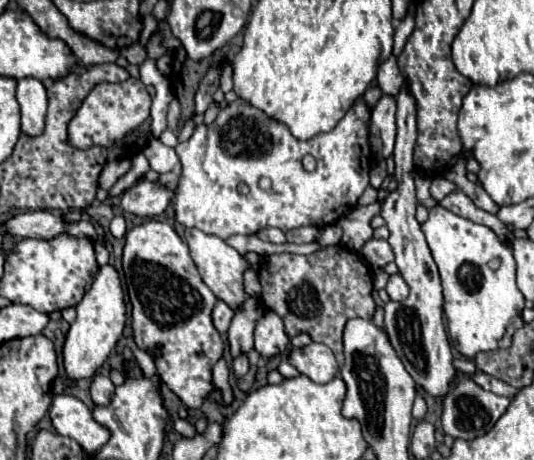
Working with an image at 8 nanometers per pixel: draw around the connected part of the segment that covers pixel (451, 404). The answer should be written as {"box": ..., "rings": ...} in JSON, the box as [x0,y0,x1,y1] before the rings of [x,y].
{"box":[441,378,509,440],"rings":[[[461,378],[457,382],[457,386],[443,396],[443,412],[441,412],[441,424],[445,434],[449,434],[451,438],[463,438],[463,440],[473,440],[483,436],[485,432],[489,432],[495,422],[501,418],[501,414],[507,410],[509,406],[509,398],[497,396],[493,392],[483,390],[481,386],[477,386],[471,378]]]}

